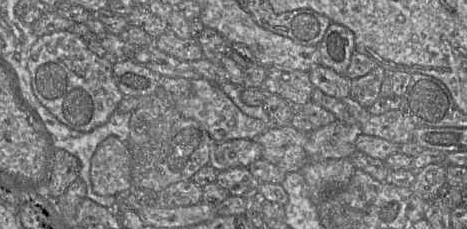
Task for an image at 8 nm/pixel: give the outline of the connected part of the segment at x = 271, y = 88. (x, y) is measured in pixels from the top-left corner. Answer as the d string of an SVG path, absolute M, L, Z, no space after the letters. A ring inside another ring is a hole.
M267 68L263 90L267 94L279 95L294 107L302 107L311 101L314 89L308 72Z

